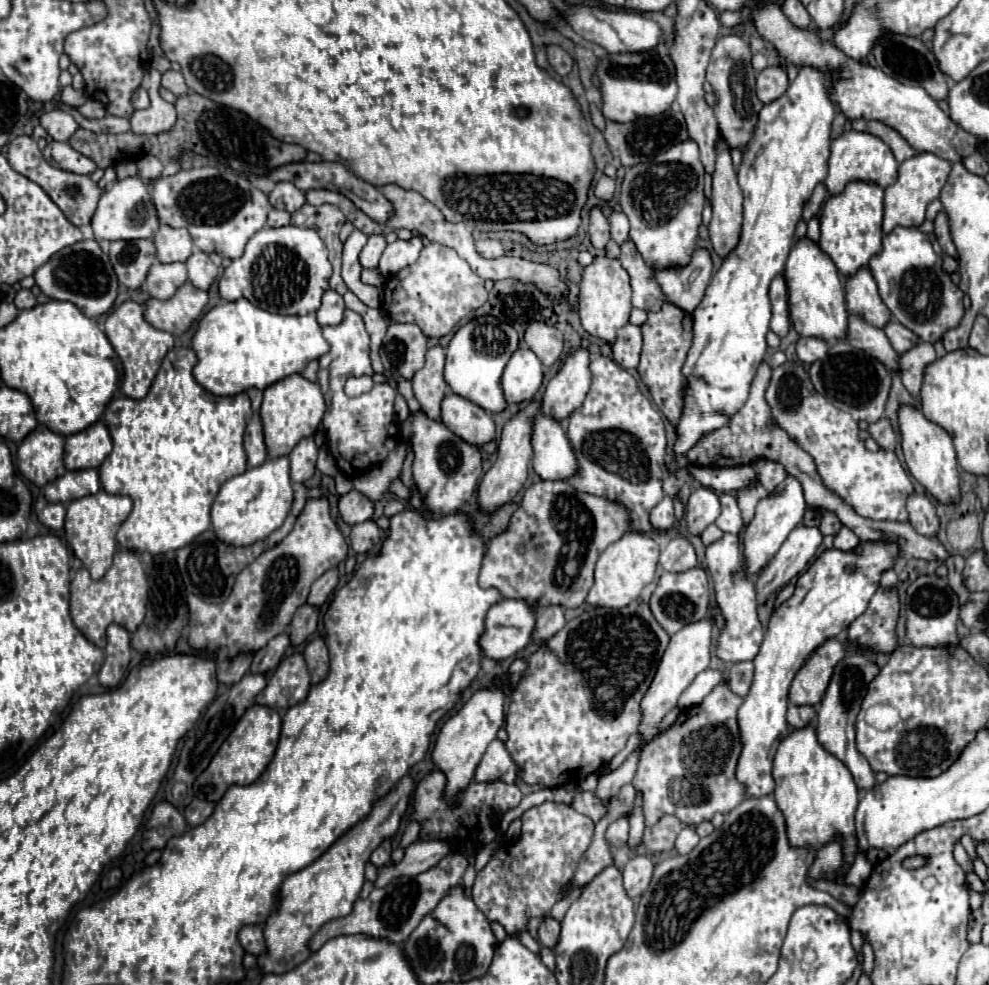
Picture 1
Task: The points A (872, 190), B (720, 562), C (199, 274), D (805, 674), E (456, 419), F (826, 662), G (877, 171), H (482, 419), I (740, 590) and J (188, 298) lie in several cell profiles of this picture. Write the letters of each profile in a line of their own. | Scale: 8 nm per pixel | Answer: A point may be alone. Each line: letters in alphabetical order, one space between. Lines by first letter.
A
B I
C
D F
E H
G
J

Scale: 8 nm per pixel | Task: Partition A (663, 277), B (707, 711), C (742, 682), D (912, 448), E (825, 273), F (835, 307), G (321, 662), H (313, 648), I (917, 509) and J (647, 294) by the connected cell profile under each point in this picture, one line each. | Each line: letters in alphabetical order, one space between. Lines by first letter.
A
B
C
D
E F
G H
I
J

